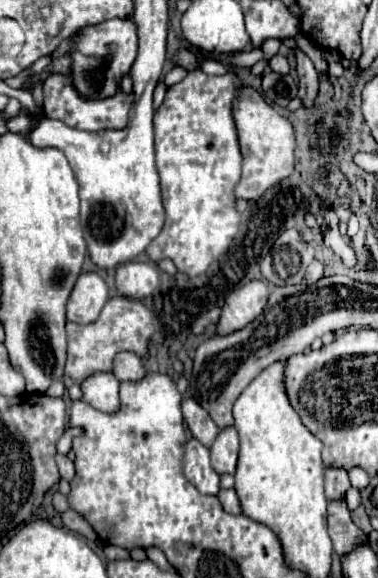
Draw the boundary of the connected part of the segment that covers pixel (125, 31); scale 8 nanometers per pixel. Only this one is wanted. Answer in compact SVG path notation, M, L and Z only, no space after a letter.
M109 19L99 25L89 25L79 31L77 41L71 47L73 57L73 83L81 95L87 99L103 99L105 95L113 95L123 75L129 73L135 57L137 57L137 25L133 19Z

